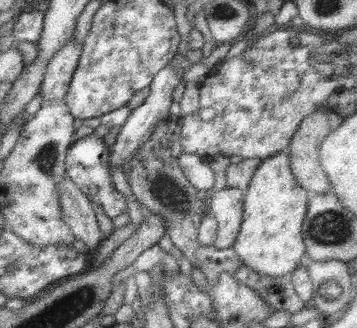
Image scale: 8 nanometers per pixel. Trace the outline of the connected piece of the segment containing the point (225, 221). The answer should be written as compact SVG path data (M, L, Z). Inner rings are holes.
M237 188L210 191L205 200L205 210L212 213L217 222L214 246L225 249L233 246L243 217L243 194Z

